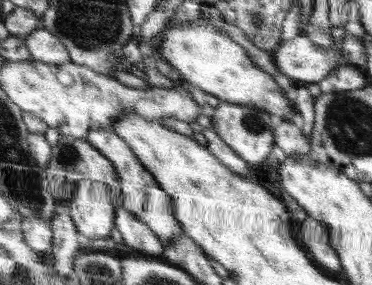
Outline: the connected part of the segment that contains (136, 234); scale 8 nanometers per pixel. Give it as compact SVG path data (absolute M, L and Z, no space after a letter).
M120 206L115 210L115 227L122 235L123 250L162 255L161 239L143 221Z

